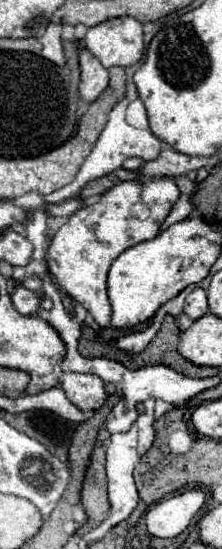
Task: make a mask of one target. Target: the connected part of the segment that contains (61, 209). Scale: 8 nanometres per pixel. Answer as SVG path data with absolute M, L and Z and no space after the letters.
M72 198L72 200L66 200L66 202L62 202L62 204L50 204L50 206L48 206L48 214L50 214L50 216L70 216L70 214L74 214L80 206L84 206L84 202L78 200L78 198Z

